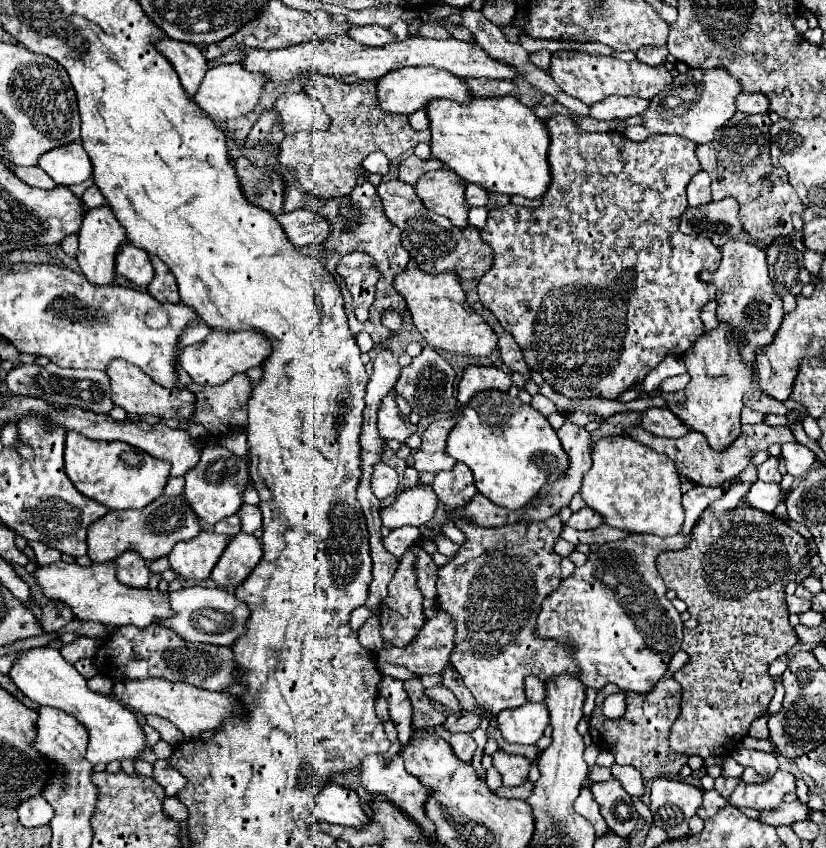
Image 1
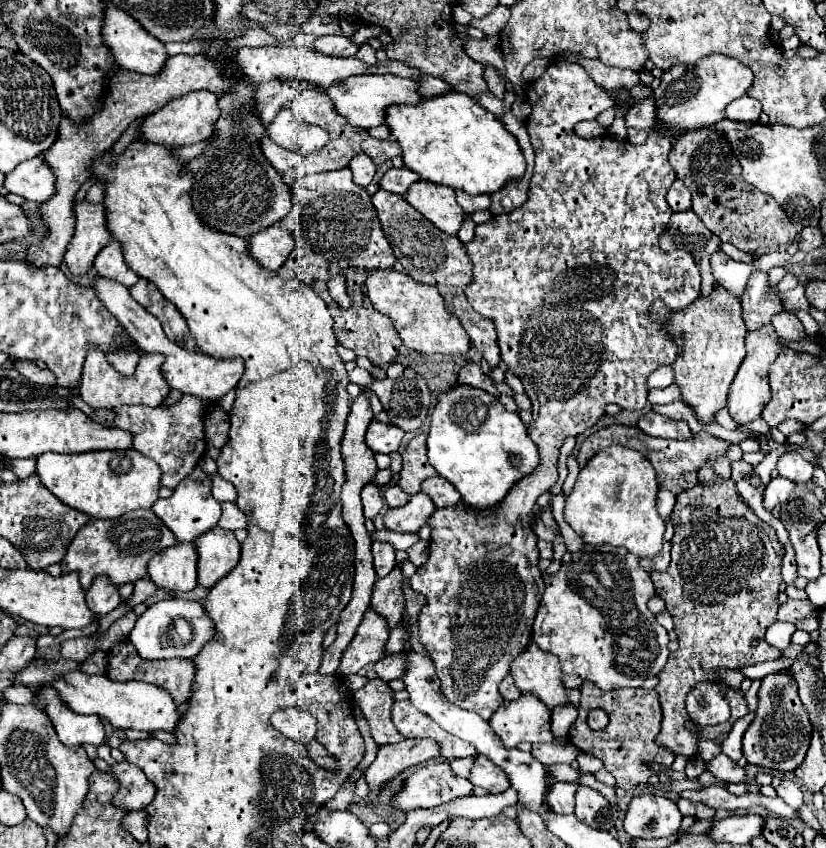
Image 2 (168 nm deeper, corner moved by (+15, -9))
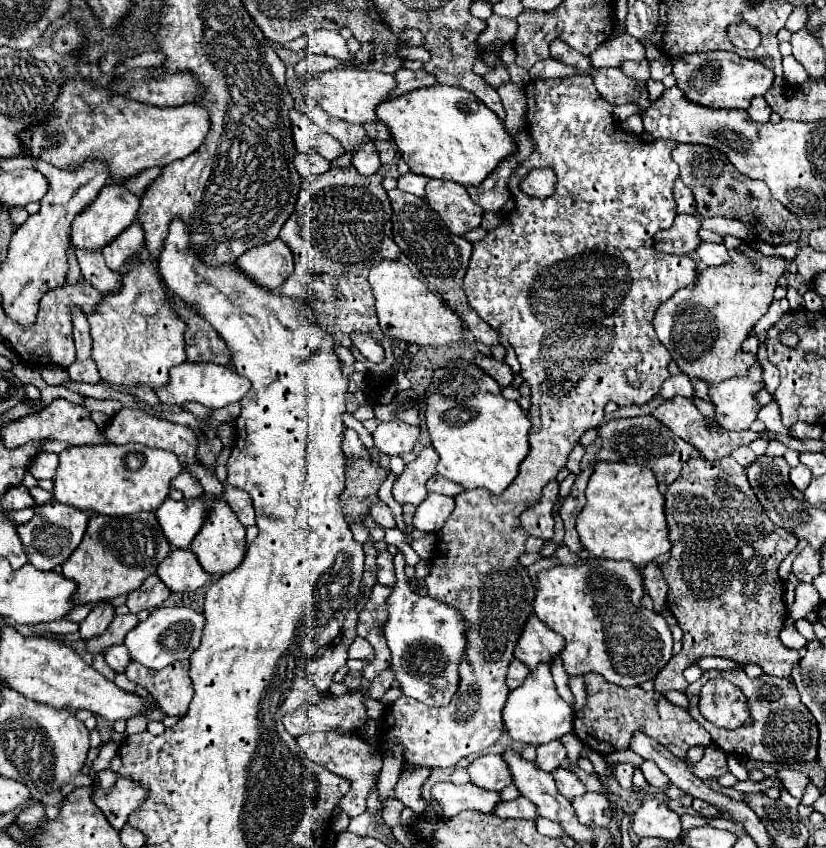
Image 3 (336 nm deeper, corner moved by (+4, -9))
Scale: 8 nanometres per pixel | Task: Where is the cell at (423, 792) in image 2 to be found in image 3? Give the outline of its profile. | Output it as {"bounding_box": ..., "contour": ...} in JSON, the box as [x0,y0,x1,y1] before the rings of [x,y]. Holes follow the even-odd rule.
{"bounding_box":[432,781,502,817],"contour":[[[450,781],[436,783],[432,787],[432,799],[440,803],[442,817],[454,817],[466,809],[490,815],[494,813],[496,805],[502,801],[500,793],[496,791],[484,791],[472,783],[454,785]]]}

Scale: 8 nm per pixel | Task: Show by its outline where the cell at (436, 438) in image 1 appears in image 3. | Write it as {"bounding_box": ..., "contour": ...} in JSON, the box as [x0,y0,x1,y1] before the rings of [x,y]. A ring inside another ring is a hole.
{"bounding_box":[392,447,438,507],"contour":[[[432,447],[422,449],[418,459],[408,463],[404,473],[394,481],[392,487],[394,501],[398,501],[400,505],[412,503],[418,507],[426,497],[426,481],[432,475],[436,475],[436,463],[438,463],[436,451]]]}

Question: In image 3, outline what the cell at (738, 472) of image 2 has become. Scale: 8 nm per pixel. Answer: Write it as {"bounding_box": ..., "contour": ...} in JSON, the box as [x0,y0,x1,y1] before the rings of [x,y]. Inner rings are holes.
{"bounding_box":[730,447,756,467],"contour":[[[736,447],[736,449],[730,453],[730,457],[732,457],[736,463],[740,463],[742,467],[750,465],[752,461],[756,461],[756,455],[752,453],[750,447]]]}

